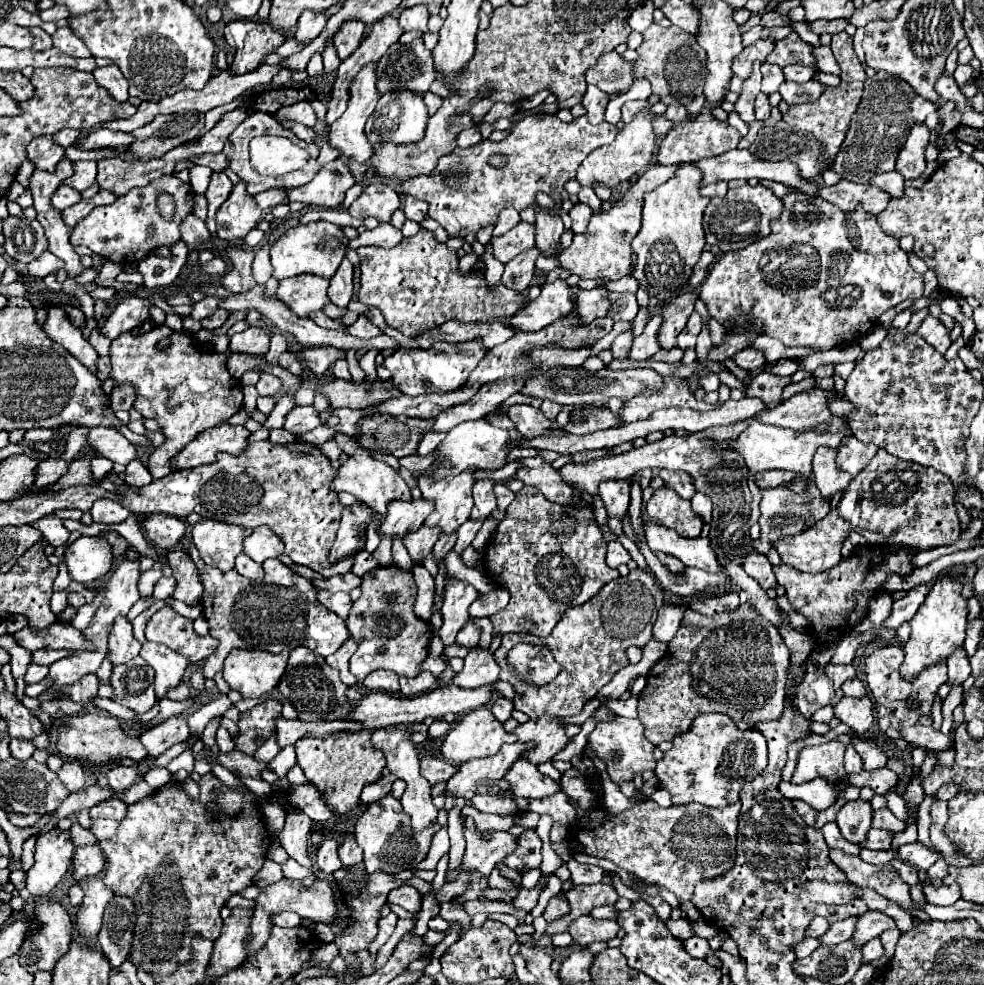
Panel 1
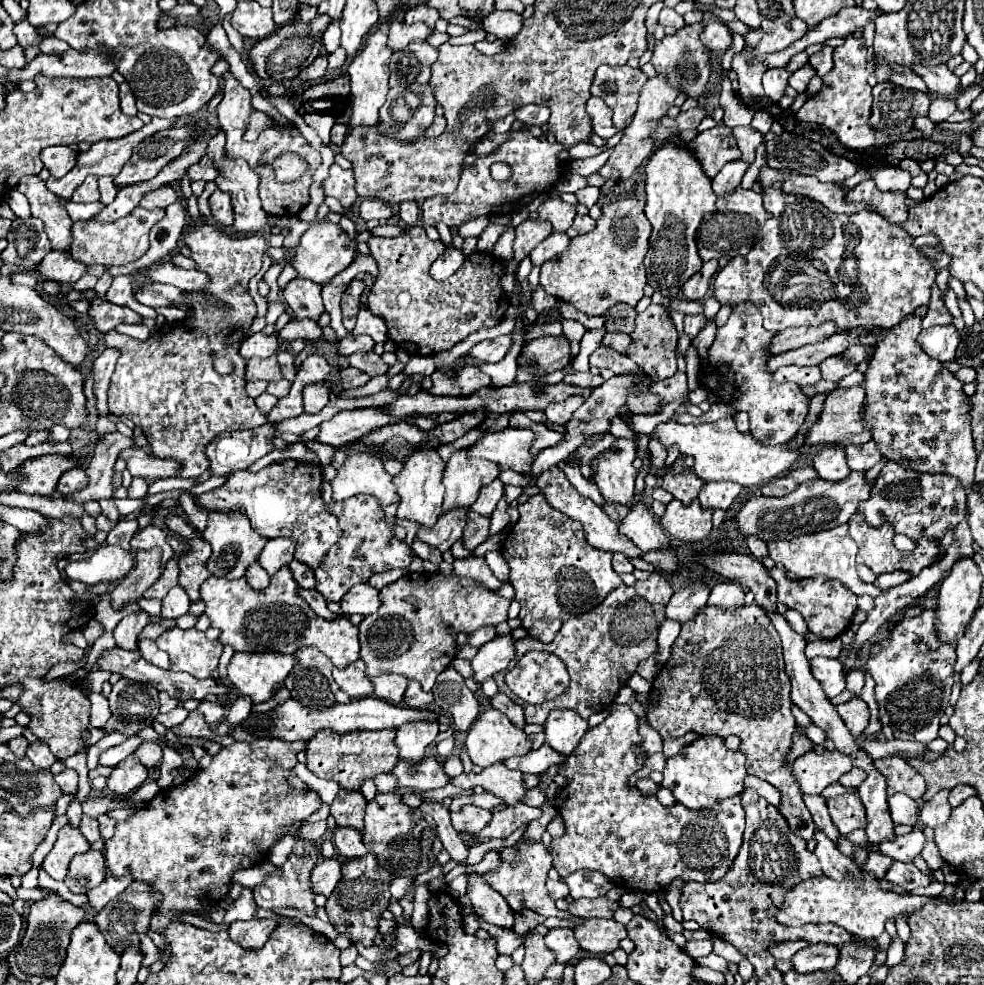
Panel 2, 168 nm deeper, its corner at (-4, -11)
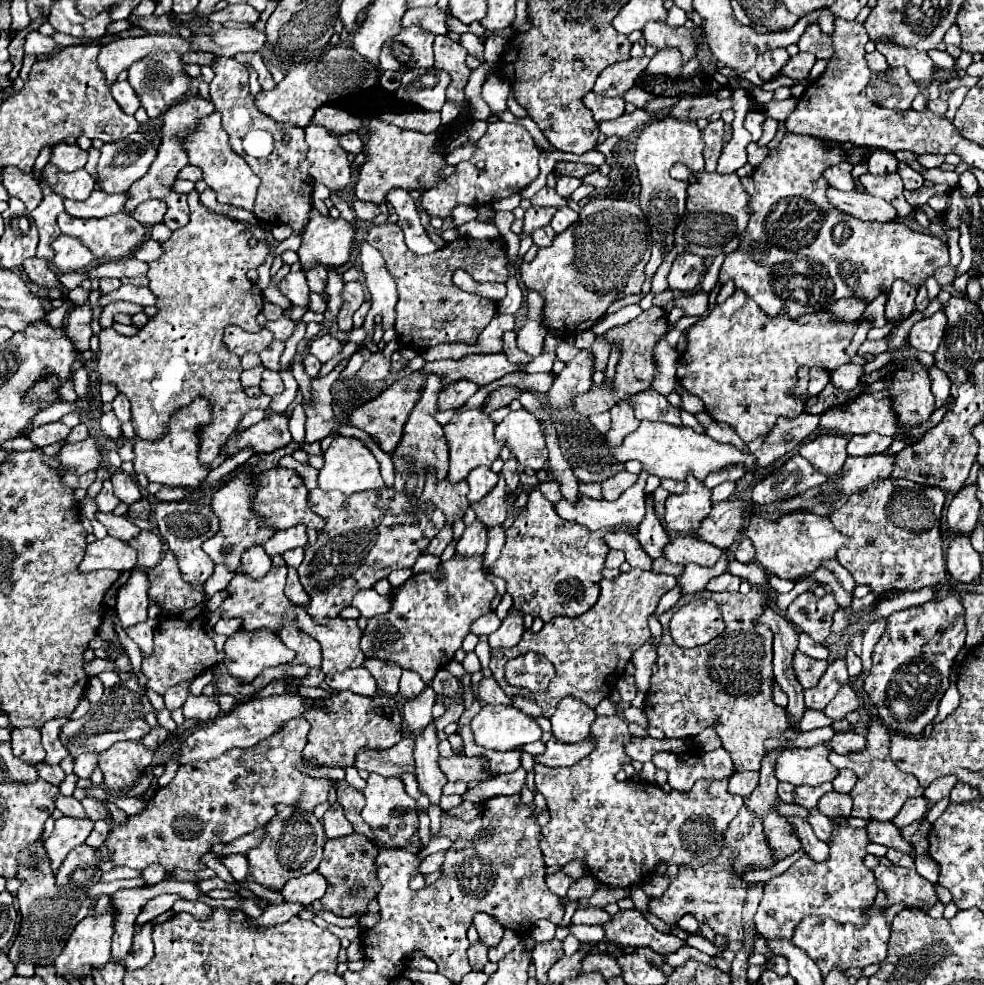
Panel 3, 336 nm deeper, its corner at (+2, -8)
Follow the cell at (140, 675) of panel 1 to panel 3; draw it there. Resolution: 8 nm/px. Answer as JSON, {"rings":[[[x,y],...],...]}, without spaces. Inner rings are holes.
{"rings":[[[131,652],[131,678],[121,680],[111,688],[105,688],[105,694],[101,698],[101,704],[93,706],[85,718],[69,720],[61,730],[61,742],[69,750],[69,756],[77,758],[85,752],[105,752],[109,746],[113,746],[119,740],[139,740],[145,736],[151,726],[145,722],[145,714],[153,712],[153,706],[147,698],[147,690],[139,684],[137,672],[141,668],[141,654]]]}

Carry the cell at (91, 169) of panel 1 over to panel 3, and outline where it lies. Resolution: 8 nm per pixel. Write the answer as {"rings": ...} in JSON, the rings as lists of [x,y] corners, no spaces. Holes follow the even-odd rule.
{"rings":[[[53,164],[45,166],[45,176],[53,188],[57,188],[59,194],[71,200],[87,200],[89,194],[95,190],[95,180],[89,176],[87,170],[77,170],[73,174],[65,174]]]}

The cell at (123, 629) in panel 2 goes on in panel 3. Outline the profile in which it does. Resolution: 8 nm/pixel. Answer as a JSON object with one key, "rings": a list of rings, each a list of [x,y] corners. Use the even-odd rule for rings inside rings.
{"rings":[[[133,568],[127,584],[119,588],[115,604],[123,630],[147,620],[147,608],[149,608],[147,590],[149,590],[147,574],[141,572],[139,568]]]}

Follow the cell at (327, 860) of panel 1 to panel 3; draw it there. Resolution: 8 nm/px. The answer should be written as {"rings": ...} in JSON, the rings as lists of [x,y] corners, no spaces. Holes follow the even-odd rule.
{"rings":[[[315,870],[311,874],[305,876],[297,876],[293,880],[289,880],[281,894],[287,902],[299,902],[299,904],[313,904],[315,900],[319,900],[325,894],[327,888],[327,880]]]}

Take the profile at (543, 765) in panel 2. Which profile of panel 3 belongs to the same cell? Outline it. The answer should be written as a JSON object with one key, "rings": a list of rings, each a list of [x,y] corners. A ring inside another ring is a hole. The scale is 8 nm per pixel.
{"rings":[[[549,740],[543,754],[533,756],[537,764],[545,766],[573,766],[581,758],[585,758],[593,750],[593,744],[589,740],[583,740],[581,744],[557,744],[557,740]]]}

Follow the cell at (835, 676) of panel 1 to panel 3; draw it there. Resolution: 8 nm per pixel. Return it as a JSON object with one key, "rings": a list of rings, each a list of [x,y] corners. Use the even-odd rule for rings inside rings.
{"rings":[[[799,650],[793,656],[793,668],[795,668],[795,676],[801,682],[803,688],[815,688],[819,684],[819,678],[823,676],[823,672],[827,670],[827,660],[817,660],[817,658],[809,658],[805,654],[801,654]]]}

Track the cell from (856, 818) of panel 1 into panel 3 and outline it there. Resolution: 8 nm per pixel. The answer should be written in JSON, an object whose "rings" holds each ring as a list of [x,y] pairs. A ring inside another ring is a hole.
{"rings":[[[827,792],[819,798],[817,804],[819,812],[825,814],[831,820],[837,818],[849,818],[851,816],[851,796],[849,794],[837,794],[837,792]]]}

